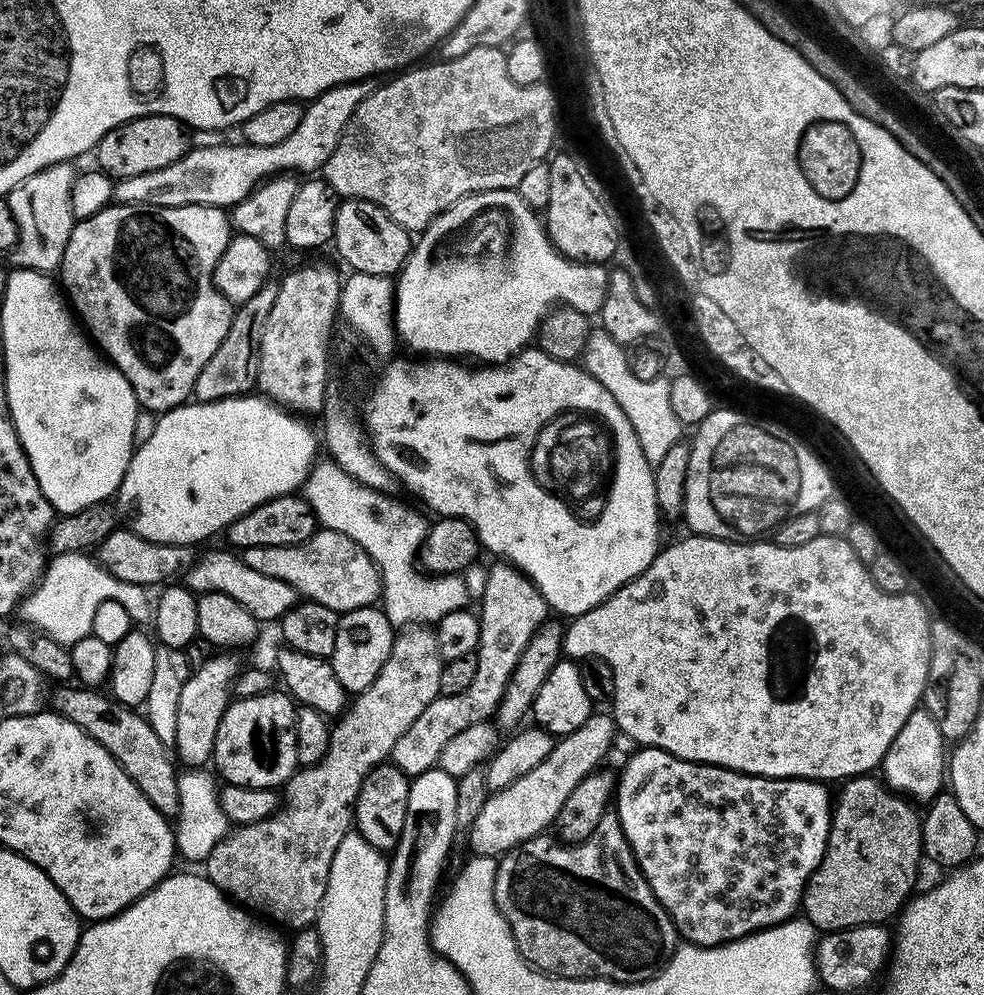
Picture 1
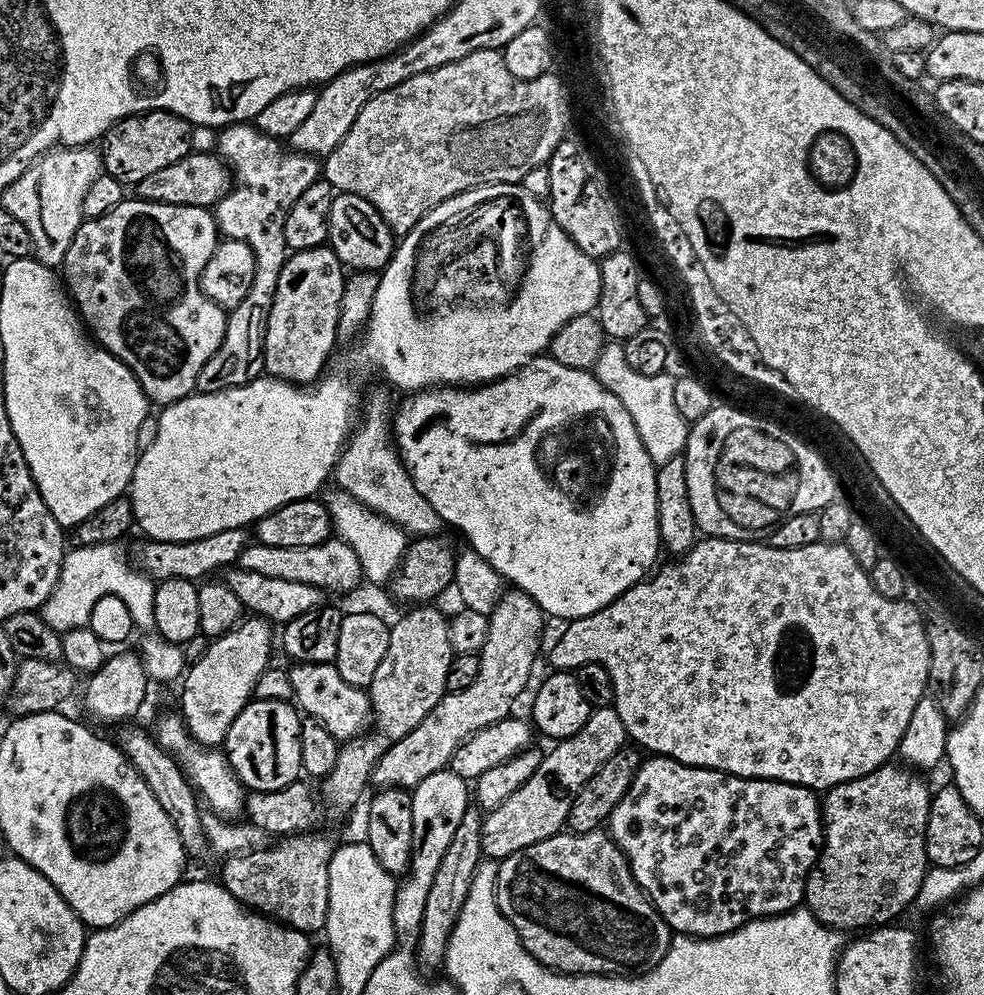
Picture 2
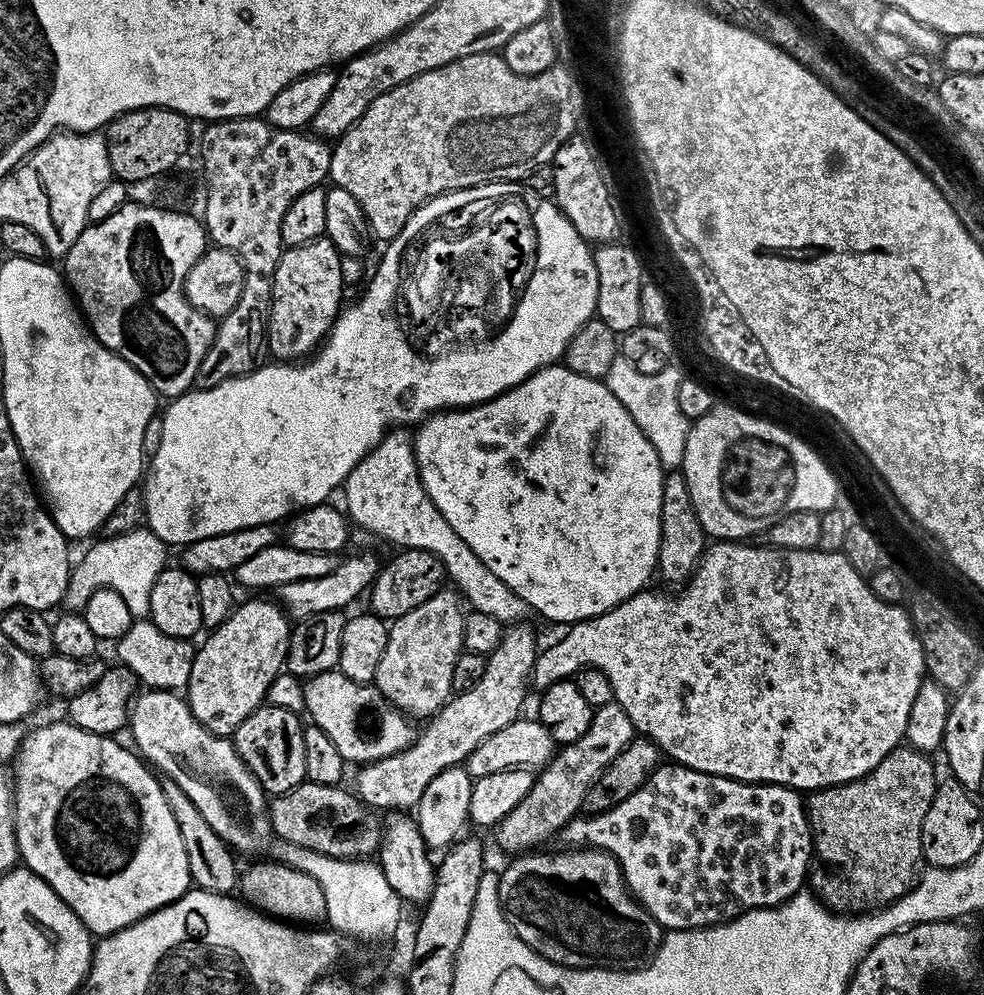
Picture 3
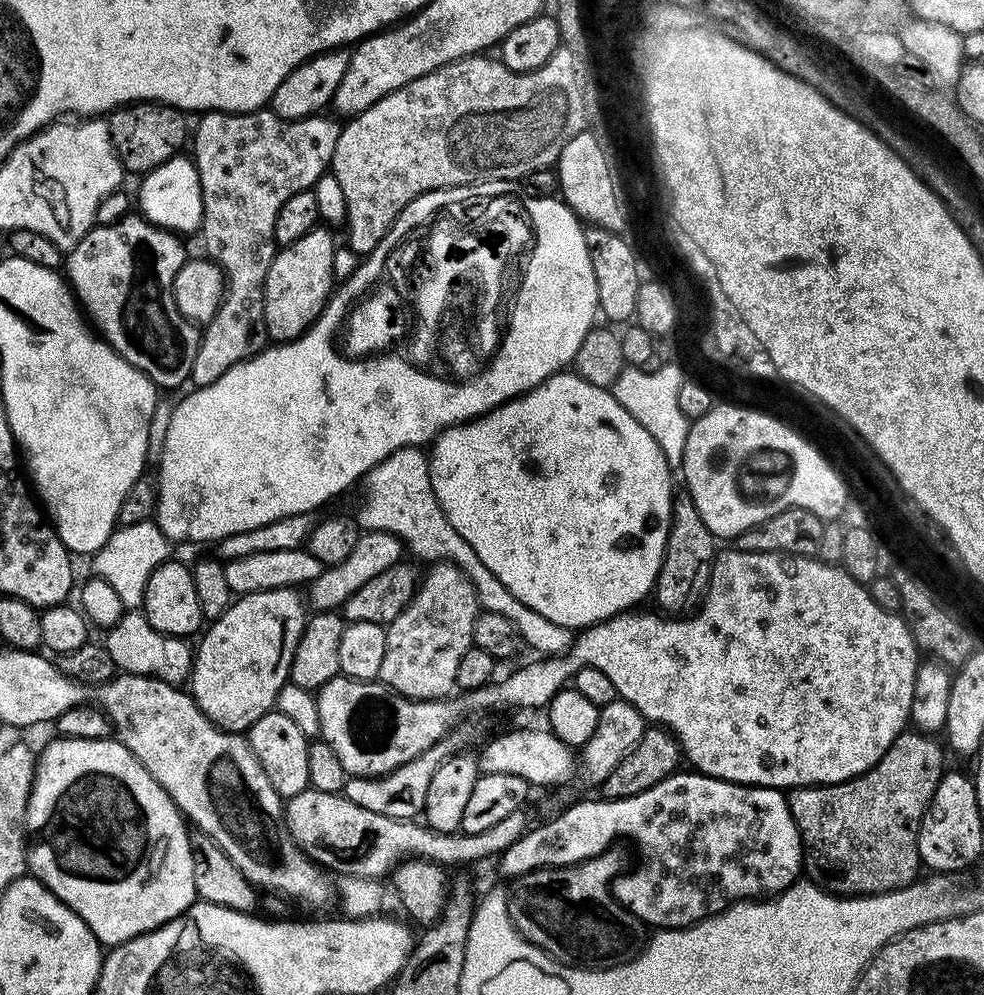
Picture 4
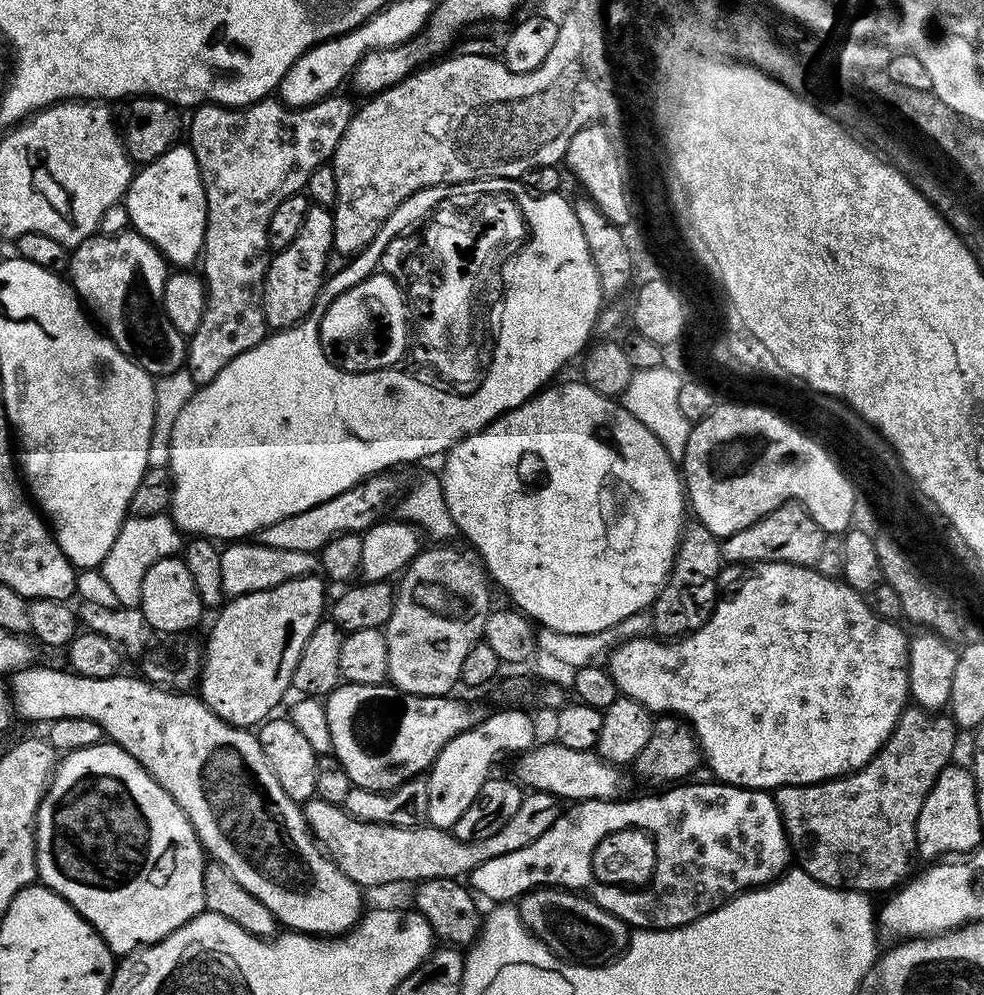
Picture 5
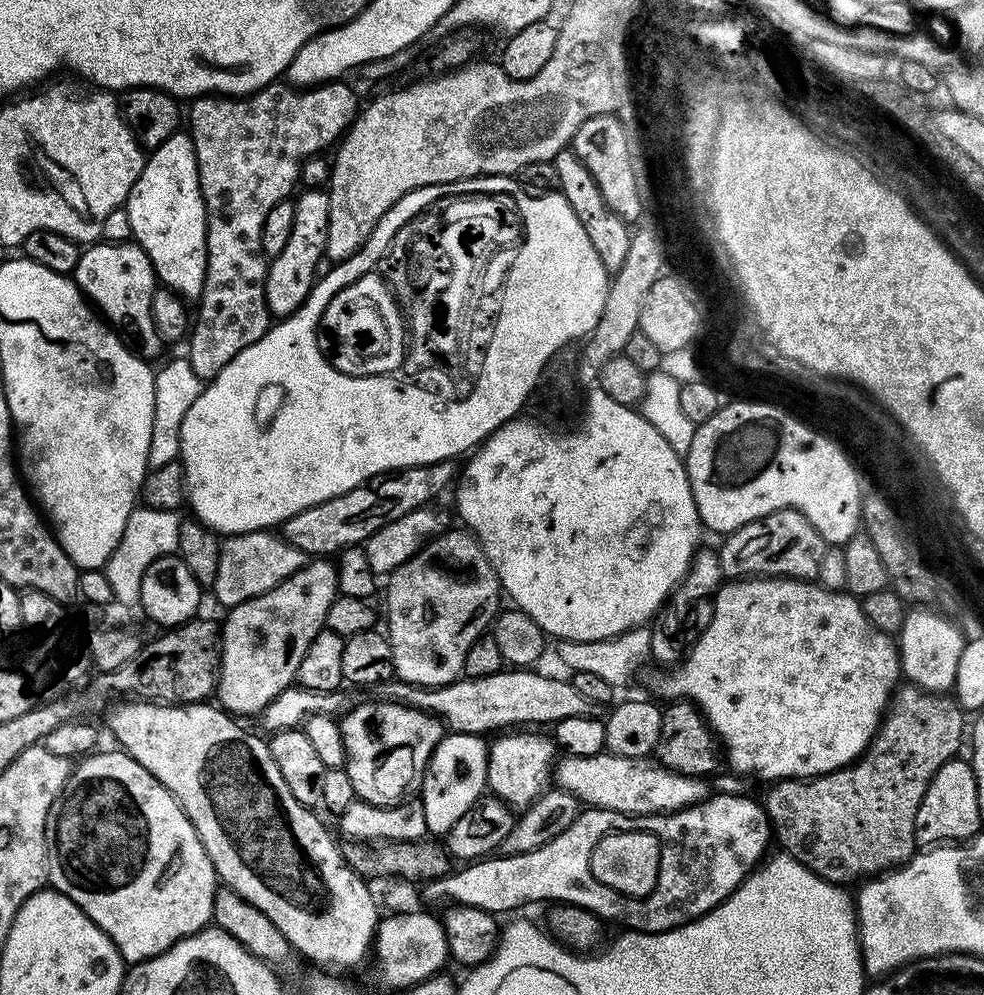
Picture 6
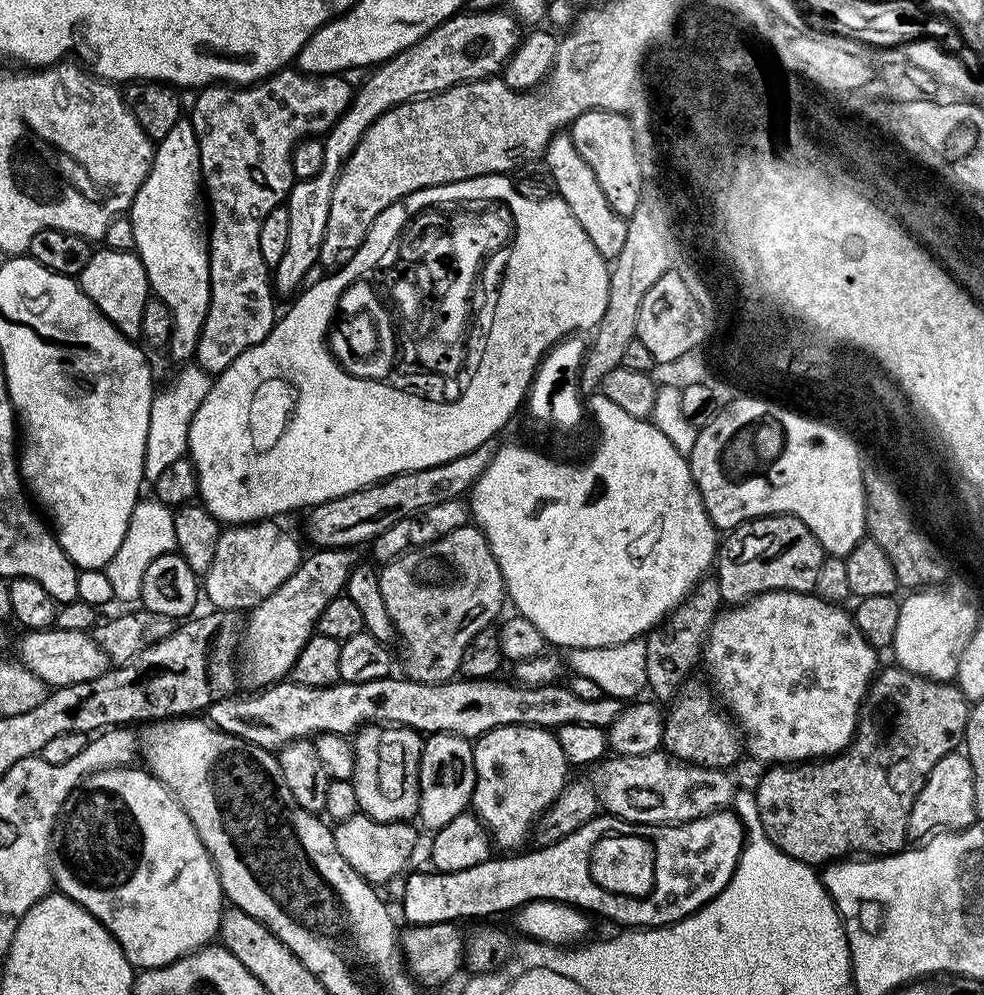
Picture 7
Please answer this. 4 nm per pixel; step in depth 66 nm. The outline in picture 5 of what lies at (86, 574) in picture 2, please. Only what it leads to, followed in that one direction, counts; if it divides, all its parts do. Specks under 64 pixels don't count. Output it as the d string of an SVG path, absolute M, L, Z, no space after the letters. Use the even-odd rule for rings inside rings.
M129 515L120 528L118 538L114 538L114 546L110 546L110 554L100 563L99 571L110 582L116 595L116 602L122 608L139 608L142 598L142 578L146 578L146 570L167 556L177 555L182 548L182 533L172 521L171 515L141 516Z

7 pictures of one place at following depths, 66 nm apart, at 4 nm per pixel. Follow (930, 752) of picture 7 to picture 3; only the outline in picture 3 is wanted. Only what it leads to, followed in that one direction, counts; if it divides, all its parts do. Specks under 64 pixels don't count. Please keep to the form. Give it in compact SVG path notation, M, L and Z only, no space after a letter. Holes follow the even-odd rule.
M911 746L895 748L874 770L870 770L862 778L851 780L845 784L835 784L829 788L815 789L807 797L806 807L808 809L808 825L812 828L812 850L814 863L810 868L810 888L817 900L830 912L837 914L859 914L861 912L875 912L885 908L887 904L893 904L898 898L902 898L915 886L916 881L925 867L924 855L922 854L922 821L926 818L926 810L930 810L930 802L936 793L938 775L936 768L932 765L933 757L927 752L920 752Z

